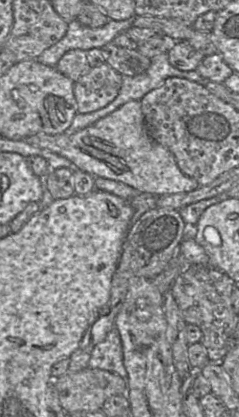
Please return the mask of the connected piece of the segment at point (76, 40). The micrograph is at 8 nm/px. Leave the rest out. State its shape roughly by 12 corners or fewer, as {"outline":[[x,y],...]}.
{"outline":[[135,17],[99,28],[74,20],[65,36],[36,60],[56,68],[69,50],[102,48],[133,26]]}

